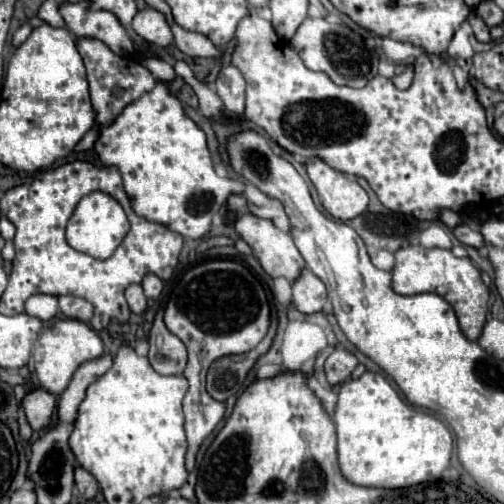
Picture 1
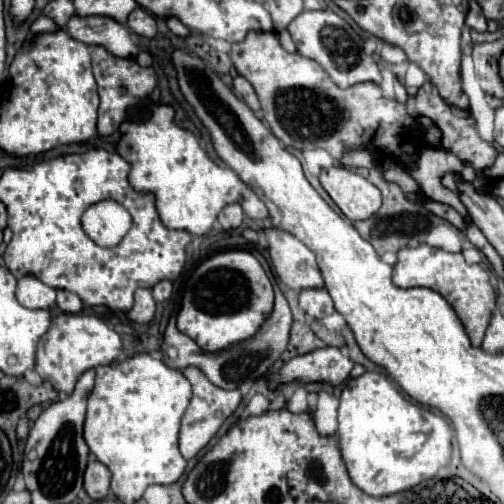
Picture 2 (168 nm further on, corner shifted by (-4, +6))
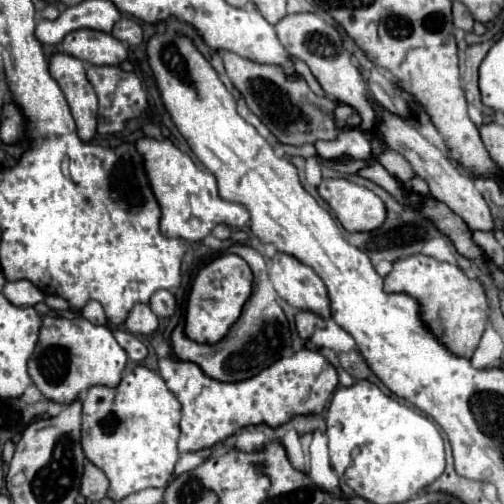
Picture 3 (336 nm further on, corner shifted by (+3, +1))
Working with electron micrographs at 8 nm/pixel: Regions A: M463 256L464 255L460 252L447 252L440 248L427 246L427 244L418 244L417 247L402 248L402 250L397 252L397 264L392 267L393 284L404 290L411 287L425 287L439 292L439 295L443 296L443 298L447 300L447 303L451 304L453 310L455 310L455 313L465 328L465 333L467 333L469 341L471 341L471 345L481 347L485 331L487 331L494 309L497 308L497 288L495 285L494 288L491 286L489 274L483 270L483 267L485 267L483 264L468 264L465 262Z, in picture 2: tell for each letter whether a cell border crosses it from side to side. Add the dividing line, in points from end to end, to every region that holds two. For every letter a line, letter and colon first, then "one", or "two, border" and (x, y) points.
A: one

